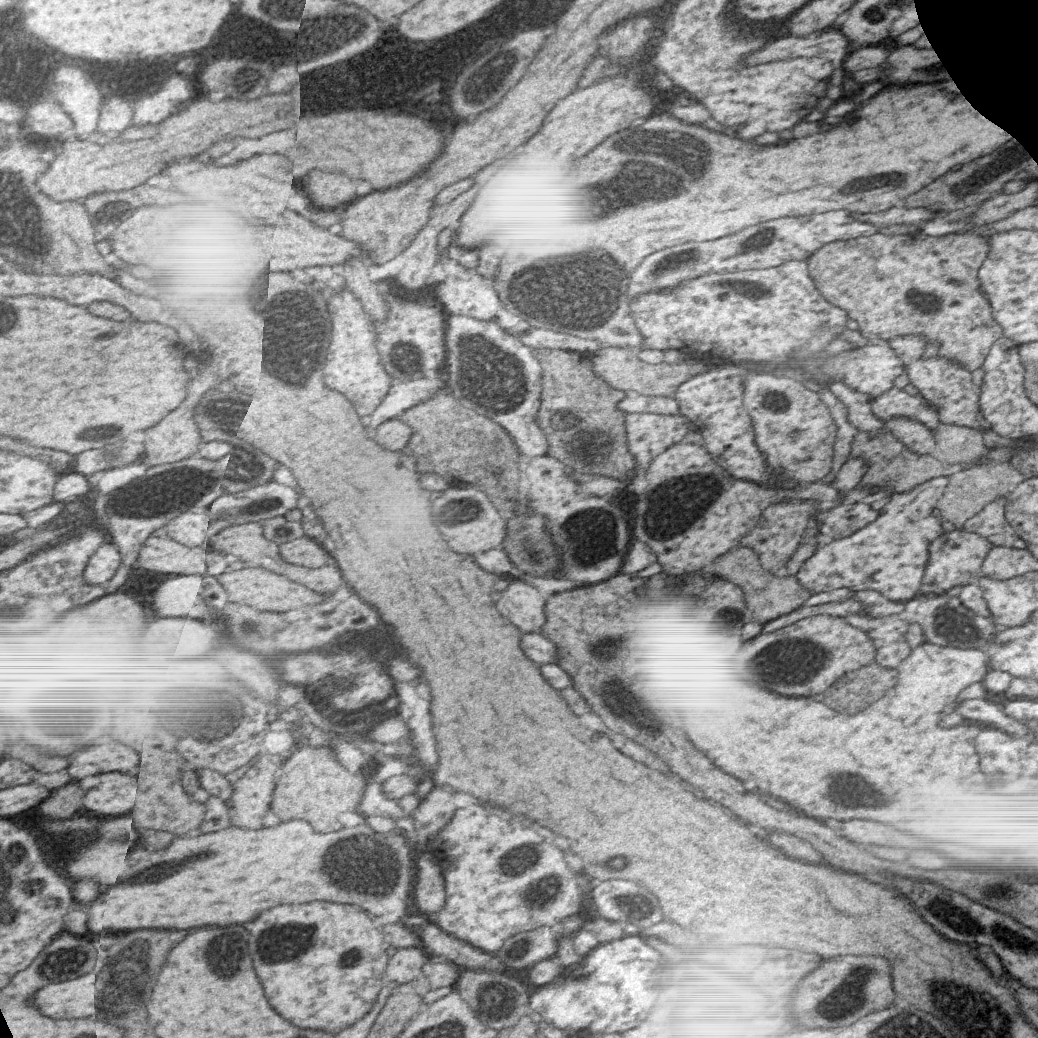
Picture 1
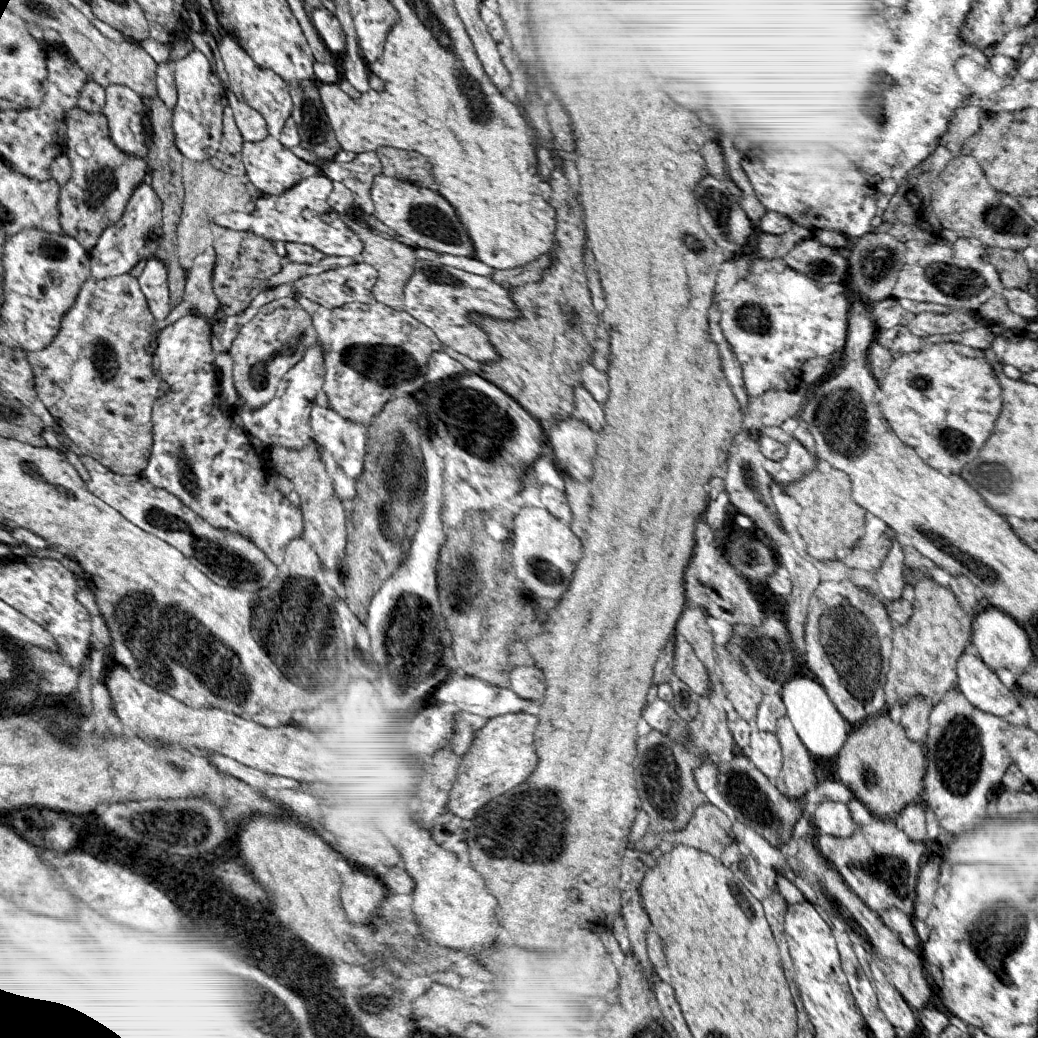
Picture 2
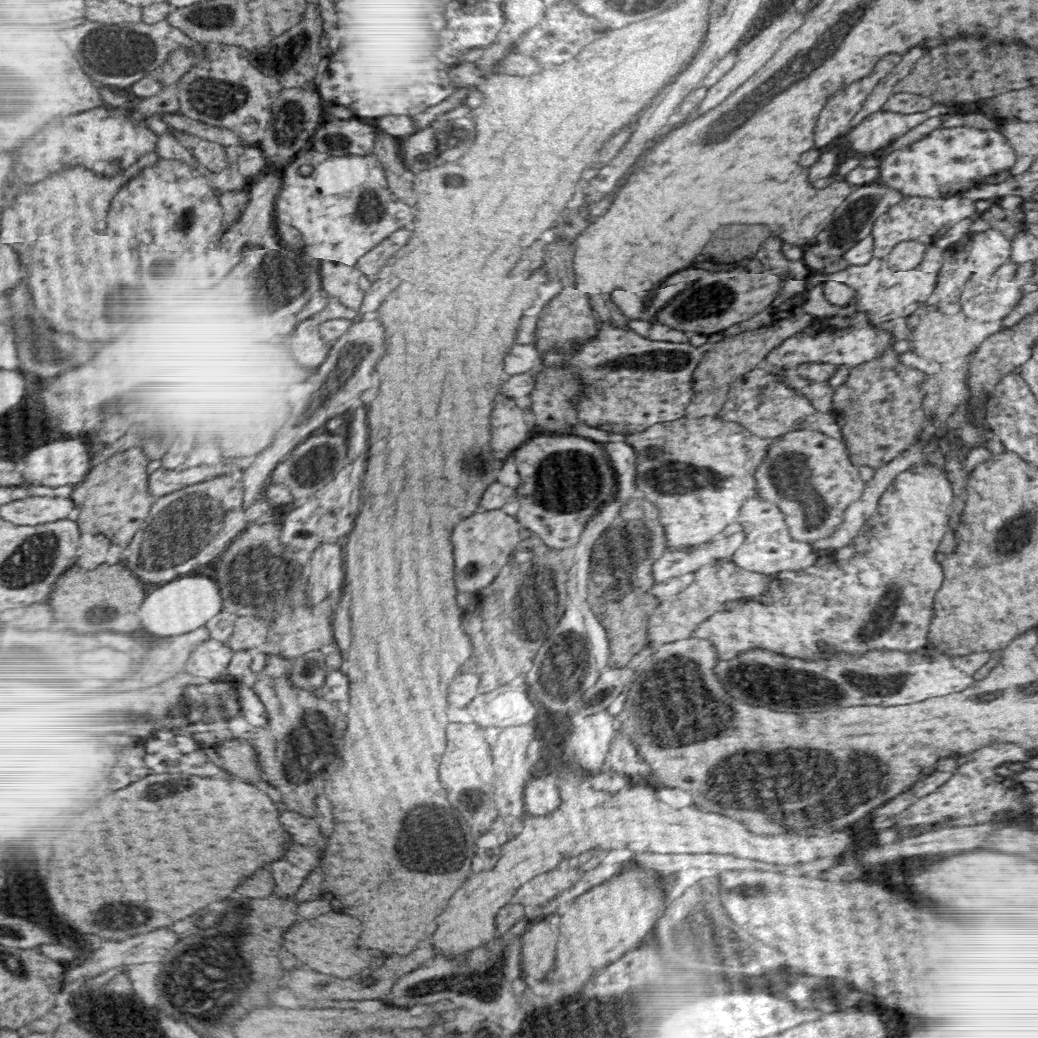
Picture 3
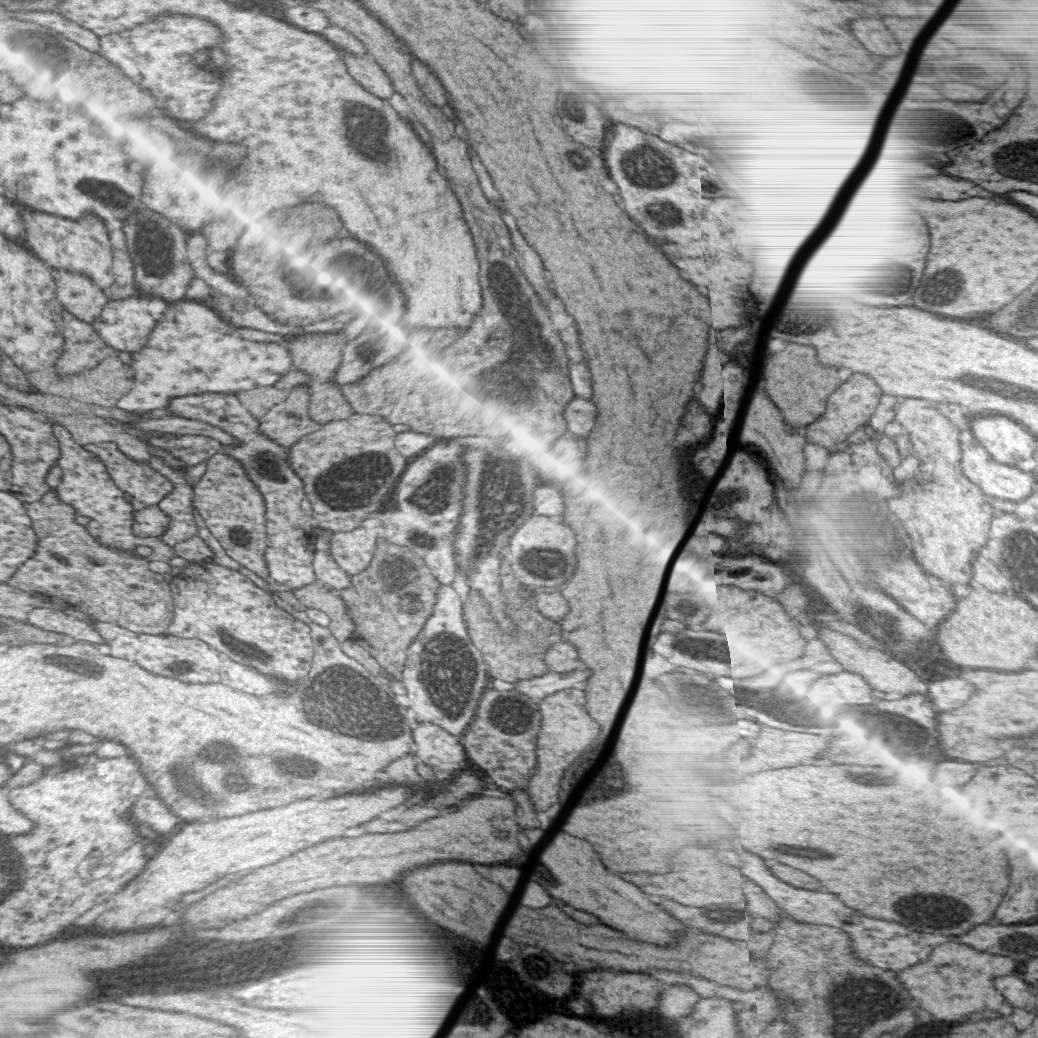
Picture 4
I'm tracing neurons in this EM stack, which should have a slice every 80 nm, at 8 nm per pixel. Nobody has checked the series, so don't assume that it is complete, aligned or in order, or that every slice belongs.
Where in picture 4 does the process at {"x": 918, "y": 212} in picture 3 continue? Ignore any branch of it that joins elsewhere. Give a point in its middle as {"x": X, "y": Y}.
{"x": 88, "y": 248}

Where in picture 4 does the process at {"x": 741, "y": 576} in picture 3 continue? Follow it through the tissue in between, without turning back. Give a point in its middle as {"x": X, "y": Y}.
{"x": 313, "y": 596}

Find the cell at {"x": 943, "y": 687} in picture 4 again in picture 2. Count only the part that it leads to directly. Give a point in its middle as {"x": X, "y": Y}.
{"x": 829, "y": 817}

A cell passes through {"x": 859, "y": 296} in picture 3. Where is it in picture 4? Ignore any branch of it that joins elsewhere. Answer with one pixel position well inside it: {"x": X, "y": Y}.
{"x": 124, "y": 326}

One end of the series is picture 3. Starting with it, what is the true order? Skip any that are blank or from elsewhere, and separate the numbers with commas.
3, 2, 1, 4

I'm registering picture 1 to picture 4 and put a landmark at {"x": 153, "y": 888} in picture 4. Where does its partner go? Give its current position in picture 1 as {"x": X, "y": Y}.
{"x": 627, "y": 54}

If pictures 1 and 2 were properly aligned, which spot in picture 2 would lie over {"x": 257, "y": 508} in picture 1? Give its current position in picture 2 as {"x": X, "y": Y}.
{"x": 679, "y": 729}

